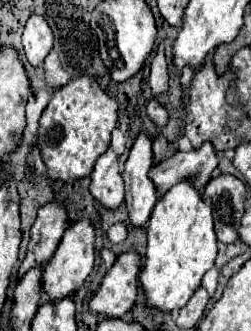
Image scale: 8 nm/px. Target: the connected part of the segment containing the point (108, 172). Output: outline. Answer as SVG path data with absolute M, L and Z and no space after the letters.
M107 150L93 168L89 192L93 198L107 210L117 210L123 204L123 180L119 168L119 156L113 150Z

